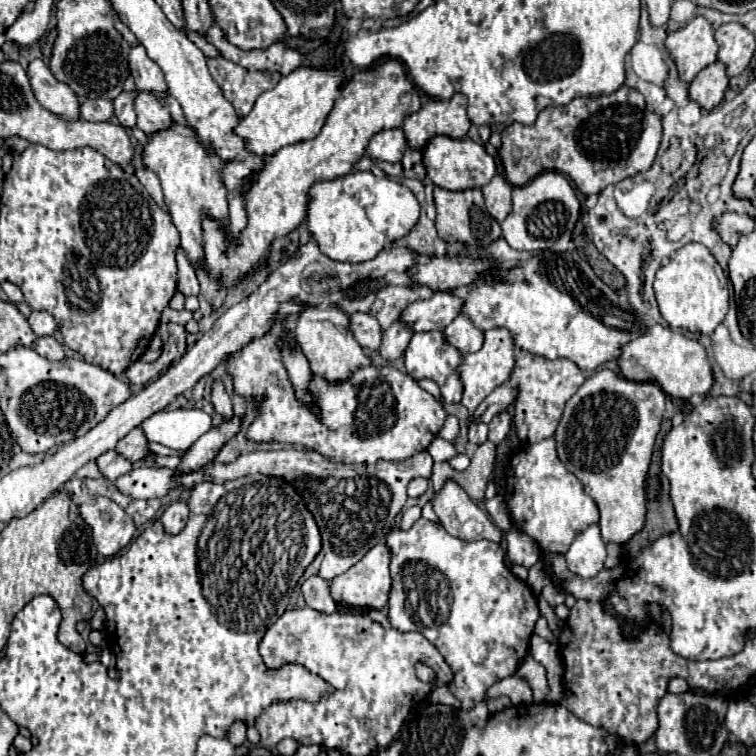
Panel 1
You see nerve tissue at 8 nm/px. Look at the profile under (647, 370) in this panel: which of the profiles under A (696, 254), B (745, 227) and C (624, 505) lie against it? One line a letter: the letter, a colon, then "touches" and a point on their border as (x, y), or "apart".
A: touches (676, 329)
B: apart
C: touches (644, 381)

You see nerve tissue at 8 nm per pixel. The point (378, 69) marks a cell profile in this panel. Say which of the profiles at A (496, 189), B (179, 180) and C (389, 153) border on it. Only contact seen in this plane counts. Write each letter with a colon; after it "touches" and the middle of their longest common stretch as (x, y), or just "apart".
A: apart
B: touches (202, 236)
C: touches (377, 133)

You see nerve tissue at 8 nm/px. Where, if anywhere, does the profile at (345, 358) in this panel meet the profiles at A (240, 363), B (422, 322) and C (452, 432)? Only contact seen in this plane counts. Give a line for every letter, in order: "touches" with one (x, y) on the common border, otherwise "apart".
A: touches (340, 379)
B: apart
C: apart

